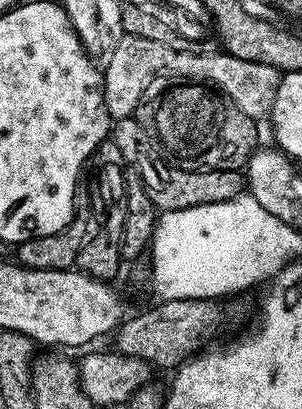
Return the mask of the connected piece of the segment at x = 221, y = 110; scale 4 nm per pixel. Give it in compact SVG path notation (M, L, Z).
M170 74L156 75L143 88L143 96L138 102L136 119L144 130L150 133L161 155L176 168L184 170L232 170L245 169L249 158L259 147L259 125L248 114L244 114L219 90L206 82L195 82L190 78L175 78Z

